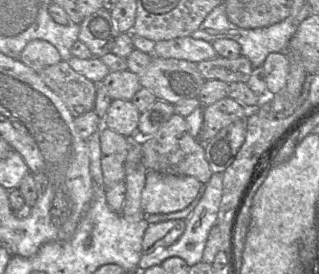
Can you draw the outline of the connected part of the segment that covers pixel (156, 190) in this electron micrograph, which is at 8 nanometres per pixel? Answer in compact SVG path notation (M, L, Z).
M147 171L141 195L142 210L146 215L181 211L191 204L202 185L192 176Z

